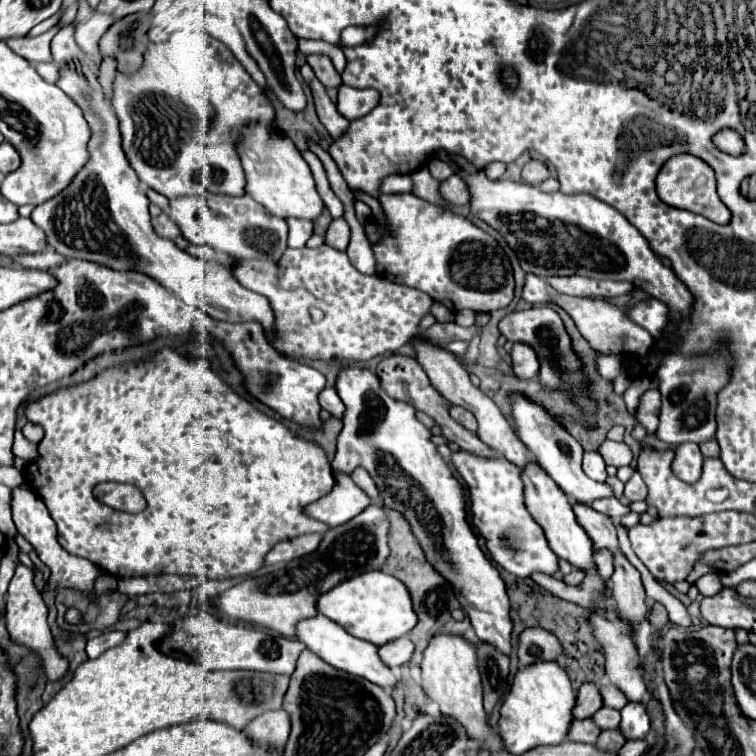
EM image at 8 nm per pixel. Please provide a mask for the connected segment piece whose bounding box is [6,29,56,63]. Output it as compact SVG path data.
M48 31L42 33L38 37L22 37L22 39L8 39L6 43L22 57L26 57L26 61L52 61L50 57L50 41L56 35L56 31Z

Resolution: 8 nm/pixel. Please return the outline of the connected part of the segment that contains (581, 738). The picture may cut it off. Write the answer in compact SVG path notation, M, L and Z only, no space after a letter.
M582 719L582 721L572 721L570 731L566 733L566 739L578 741L578 743L594 743L598 733L600 729L594 725L592 719Z

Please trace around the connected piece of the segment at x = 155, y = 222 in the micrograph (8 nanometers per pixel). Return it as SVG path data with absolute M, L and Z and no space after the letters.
M160 213L156 219L152 219L152 227L154 227L154 231L156 231L160 237L166 237L166 239L176 239L176 237L180 237L178 225L176 225L166 213Z

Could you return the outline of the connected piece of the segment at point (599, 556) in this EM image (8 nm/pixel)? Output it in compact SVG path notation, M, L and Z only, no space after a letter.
M596 551L594 561L598 567L598 575L602 575L608 581L614 571L614 555L610 555L610 551Z

